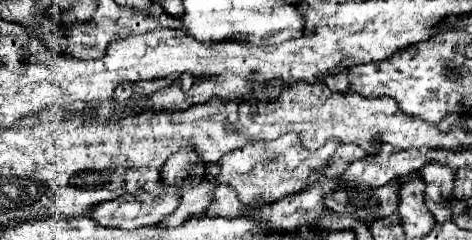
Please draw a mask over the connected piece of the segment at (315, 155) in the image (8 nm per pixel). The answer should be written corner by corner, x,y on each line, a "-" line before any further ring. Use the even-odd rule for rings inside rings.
288,132
272,142
252,142
240,150
226,154
220,160
220,182
236,188
238,198
246,206
260,206
266,200
280,200
290,192
298,192
306,186
310,174
320,174
326,170
330,156
342,146
340,140
330,138
318,150
308,150
298,140
296,132

